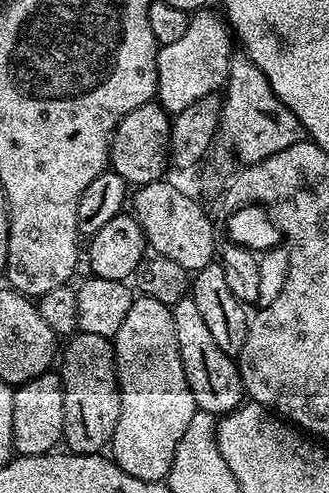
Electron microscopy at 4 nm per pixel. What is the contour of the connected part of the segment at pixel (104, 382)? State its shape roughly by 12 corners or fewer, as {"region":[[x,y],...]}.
{"region":[[114,344],[61,351],[62,442],[102,454],[120,420]]}

